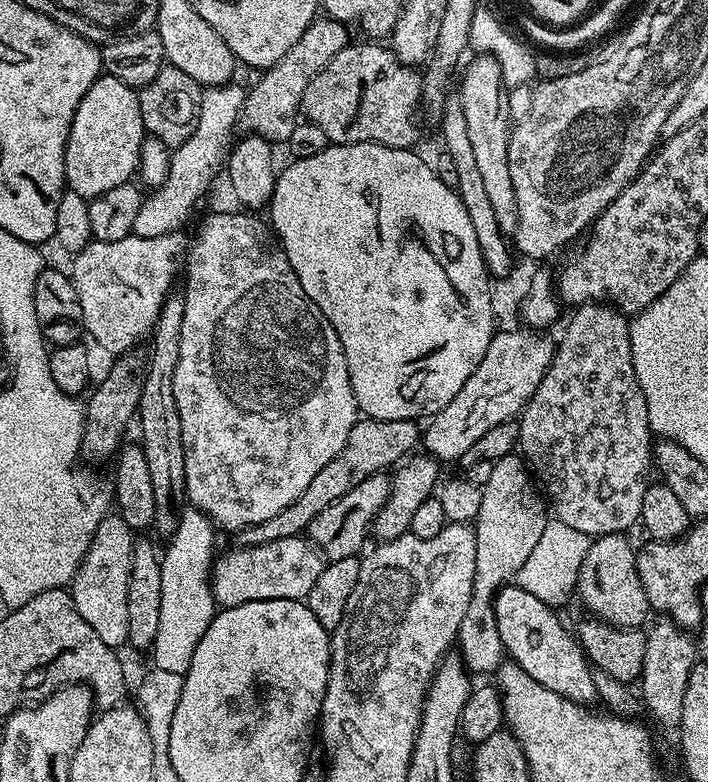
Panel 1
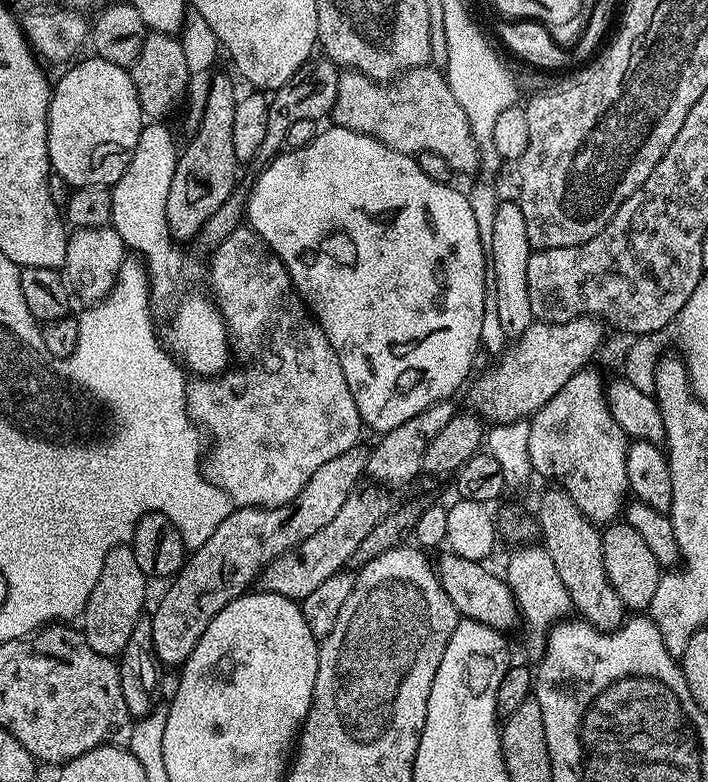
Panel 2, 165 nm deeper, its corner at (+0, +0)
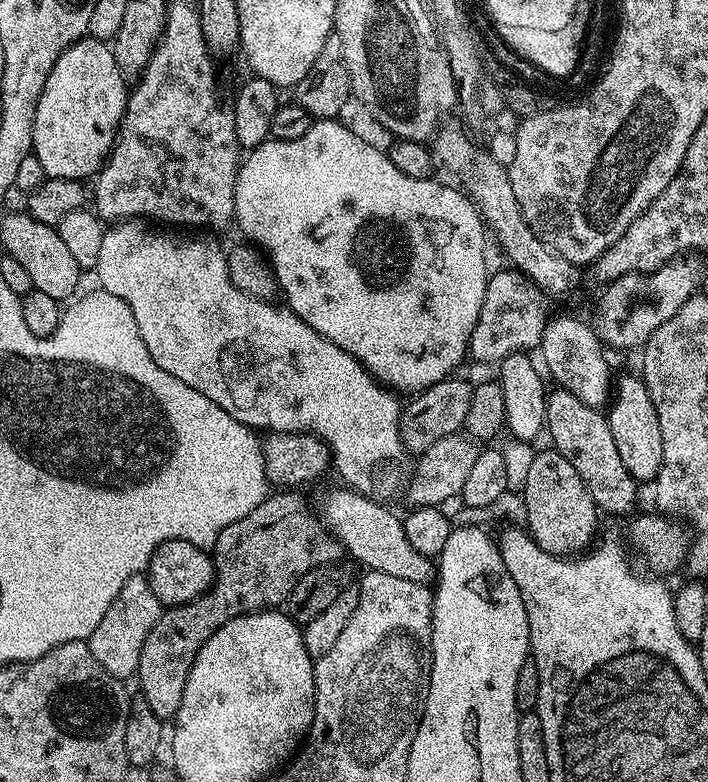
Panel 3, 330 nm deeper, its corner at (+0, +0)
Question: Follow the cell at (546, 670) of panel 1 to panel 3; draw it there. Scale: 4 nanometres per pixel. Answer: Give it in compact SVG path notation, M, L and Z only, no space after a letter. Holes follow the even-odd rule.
M347 486L332 488L320 500L318 515L324 522L324 527L344 548L345 553L357 565L365 564L365 569L382 574L390 574L394 578L406 578L406 582L418 582L428 586L438 575L437 565L433 557L418 554L410 542L406 542L406 530L403 519L391 512L384 502L371 500L361 492L354 492Z

